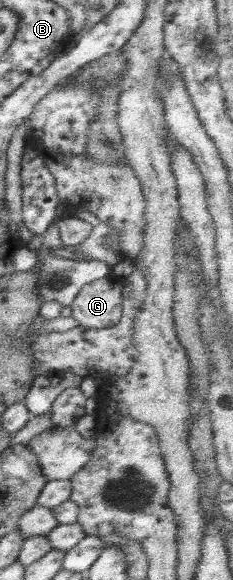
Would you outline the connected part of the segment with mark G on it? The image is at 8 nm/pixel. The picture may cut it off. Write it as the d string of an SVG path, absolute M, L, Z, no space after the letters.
M114 276L86 283L72 301L73 319L85 328L103 329L122 316L123 282Z

